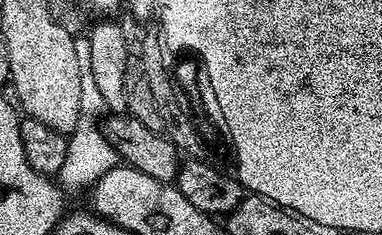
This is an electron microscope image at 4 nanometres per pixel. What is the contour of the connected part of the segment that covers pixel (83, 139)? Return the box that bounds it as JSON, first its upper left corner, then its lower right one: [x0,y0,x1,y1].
[58,36,118,191]

